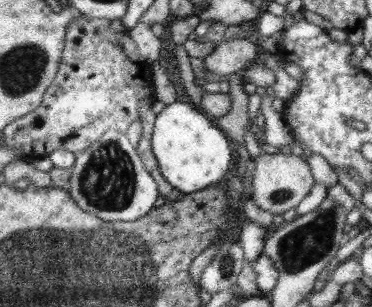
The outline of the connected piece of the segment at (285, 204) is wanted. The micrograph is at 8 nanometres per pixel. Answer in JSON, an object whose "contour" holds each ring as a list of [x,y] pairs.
{"contour":[[[261,154],[255,160],[255,169],[252,172],[253,190],[249,199],[255,202],[261,210],[271,212],[277,219],[287,210],[295,209],[308,196],[315,184],[312,161],[302,161],[293,154]]]}

